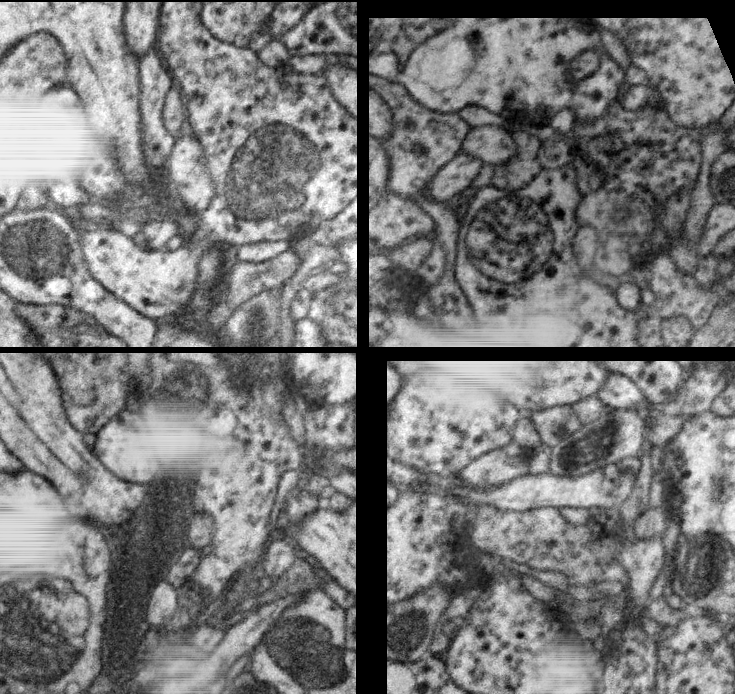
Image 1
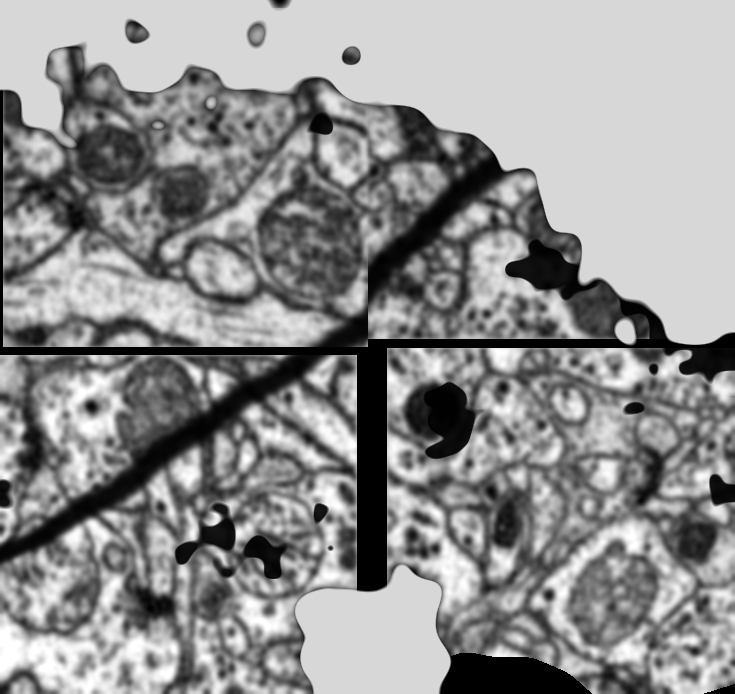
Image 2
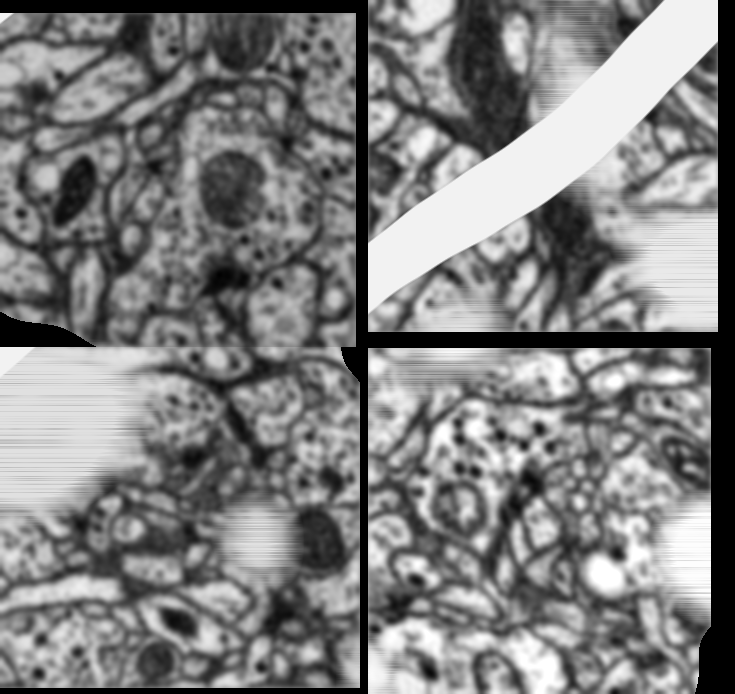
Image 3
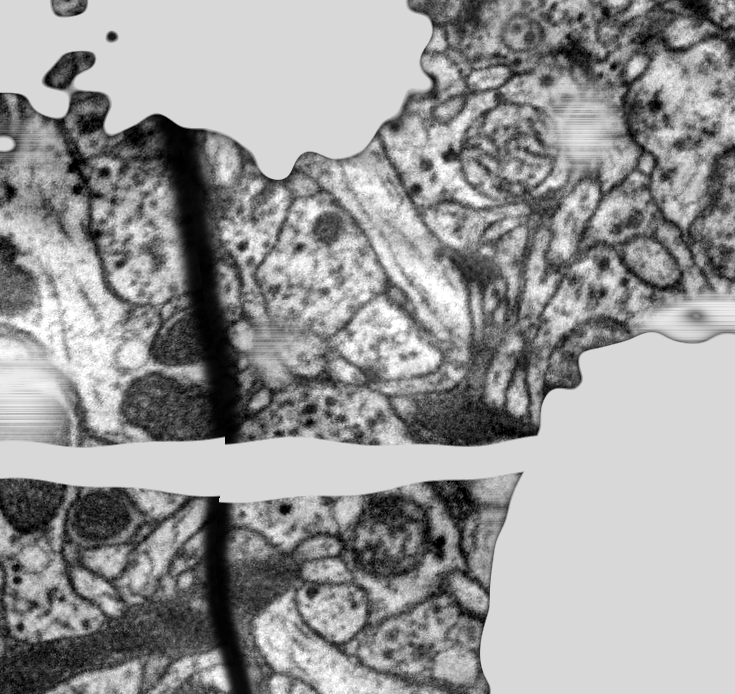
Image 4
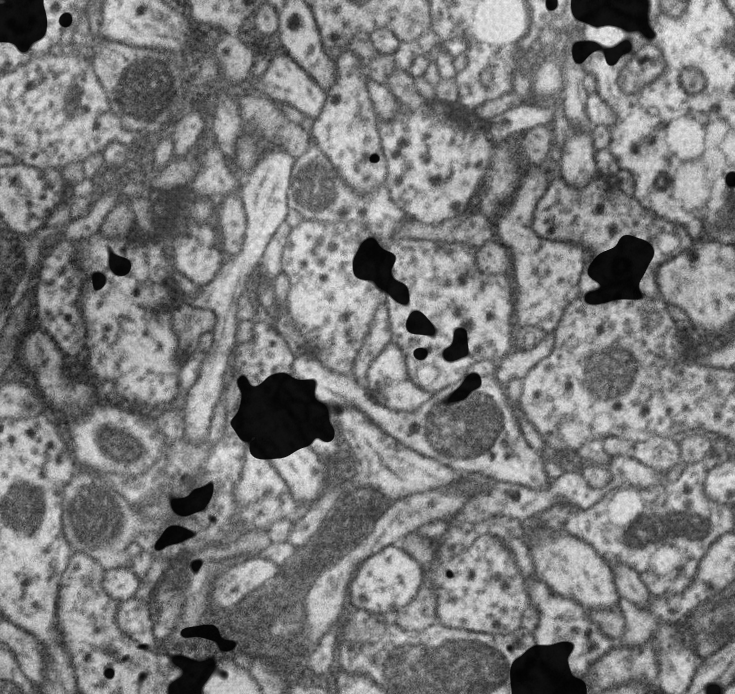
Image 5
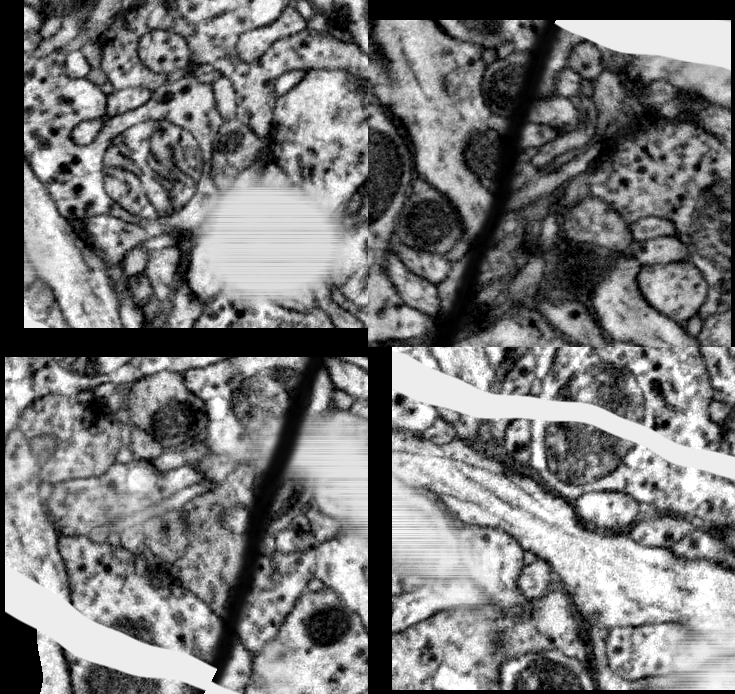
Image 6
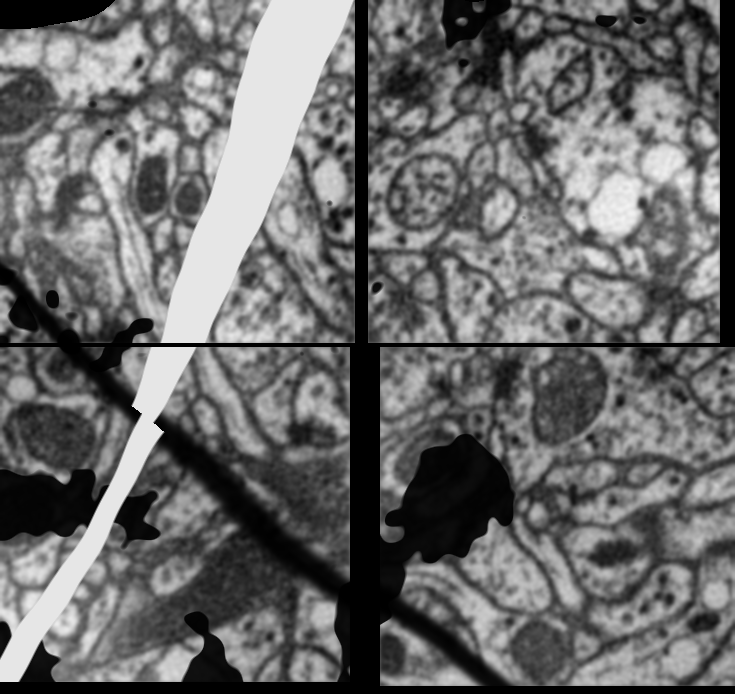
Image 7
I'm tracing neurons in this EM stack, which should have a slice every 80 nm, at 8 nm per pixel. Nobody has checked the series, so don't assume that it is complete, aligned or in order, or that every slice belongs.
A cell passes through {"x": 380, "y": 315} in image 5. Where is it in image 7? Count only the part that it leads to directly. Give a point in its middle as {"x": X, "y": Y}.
{"x": 271, "y": 409}

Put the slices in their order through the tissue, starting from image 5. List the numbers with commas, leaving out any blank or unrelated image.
5, 3, 7, 1, 4, 6, 2

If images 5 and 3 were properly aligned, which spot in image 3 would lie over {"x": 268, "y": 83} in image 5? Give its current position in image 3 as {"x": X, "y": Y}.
{"x": 260, "y": 651}

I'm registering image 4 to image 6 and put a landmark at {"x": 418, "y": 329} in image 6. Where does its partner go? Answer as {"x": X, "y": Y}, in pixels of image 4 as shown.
{"x": 88, "y": 624}

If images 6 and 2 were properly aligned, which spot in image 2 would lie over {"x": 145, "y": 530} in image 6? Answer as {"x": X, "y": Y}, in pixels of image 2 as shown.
{"x": 681, "y": 429}

